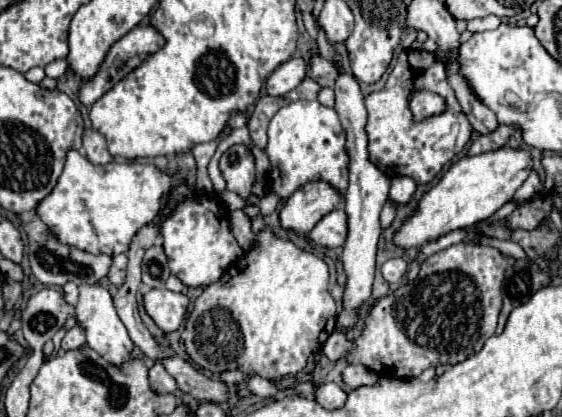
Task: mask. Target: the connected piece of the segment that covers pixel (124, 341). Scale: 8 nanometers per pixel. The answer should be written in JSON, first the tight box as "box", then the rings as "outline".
{"box":[76,284,134,364],"outline":[[[82,284],[78,288],[78,292],[80,292],[80,298],[78,298],[78,304],[76,304],[76,318],[82,324],[86,344],[92,350],[96,350],[110,364],[122,364],[122,362],[130,360],[130,352],[132,352],[134,344],[132,344],[124,324],[120,322],[120,318],[116,314],[116,308],[114,308],[114,302],[112,302],[108,288],[102,286],[102,284],[92,284],[92,286]]]}

